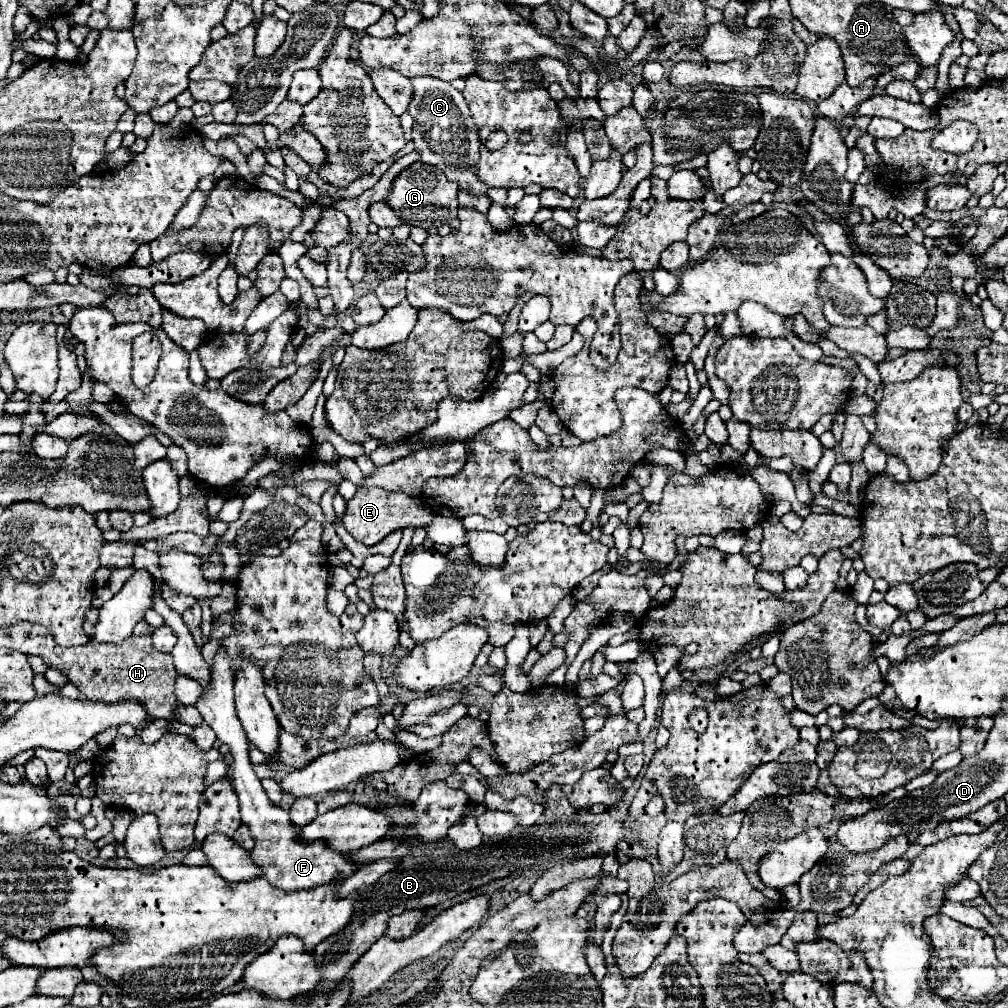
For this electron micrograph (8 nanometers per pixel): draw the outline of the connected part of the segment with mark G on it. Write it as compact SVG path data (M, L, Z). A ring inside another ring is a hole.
M415 162L407 166L391 184L387 202L397 216L401 216L403 224L421 226L421 228L439 228L443 224L449 224L457 218L457 184L449 182L445 174L439 168L433 168L423 162Z

